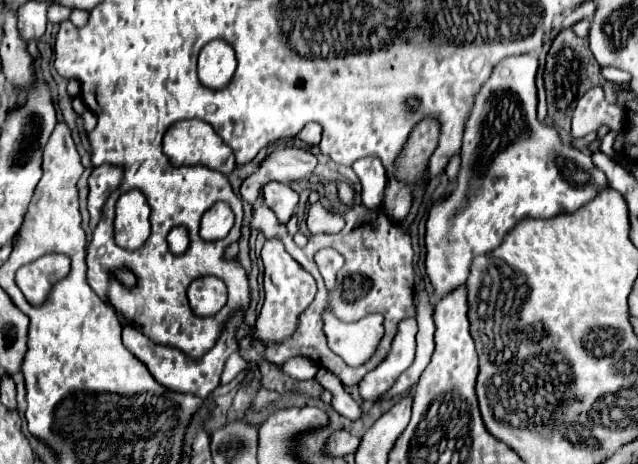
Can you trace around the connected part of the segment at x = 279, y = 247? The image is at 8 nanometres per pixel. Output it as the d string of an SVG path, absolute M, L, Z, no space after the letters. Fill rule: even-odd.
M270 239L270 243L264 243L262 261L266 269L264 271L266 299L256 321L254 337L260 341L282 341L294 333L298 315L312 303L316 295L316 281L286 253L284 243L280 243L280 239Z

